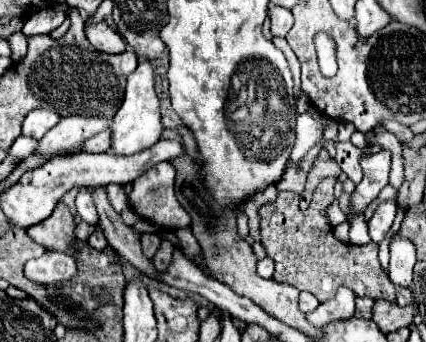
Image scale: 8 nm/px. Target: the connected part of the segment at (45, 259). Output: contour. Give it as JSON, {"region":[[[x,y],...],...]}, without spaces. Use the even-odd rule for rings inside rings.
{"region":[[[51,250],[45,252],[41,258],[29,260],[25,264],[25,278],[43,286],[61,286],[63,282],[71,280],[77,272],[77,264],[69,254]]]}

